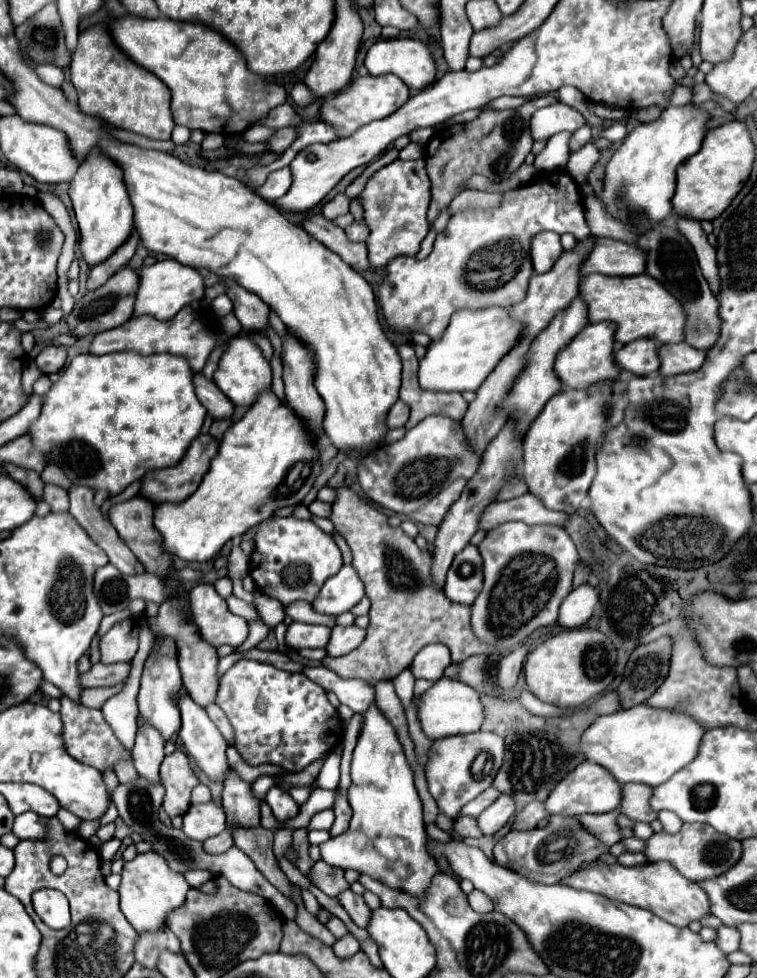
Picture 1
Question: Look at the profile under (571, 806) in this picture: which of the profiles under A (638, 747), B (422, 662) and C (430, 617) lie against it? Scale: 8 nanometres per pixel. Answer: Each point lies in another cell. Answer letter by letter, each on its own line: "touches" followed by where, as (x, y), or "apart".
A: touches (606, 769)
B: apart
C: apart

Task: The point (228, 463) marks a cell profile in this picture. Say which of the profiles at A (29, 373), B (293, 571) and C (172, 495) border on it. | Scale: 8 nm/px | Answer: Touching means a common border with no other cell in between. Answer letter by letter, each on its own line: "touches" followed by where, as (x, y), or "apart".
A: apart
B: touches (264, 520)
C: touches (198, 484)

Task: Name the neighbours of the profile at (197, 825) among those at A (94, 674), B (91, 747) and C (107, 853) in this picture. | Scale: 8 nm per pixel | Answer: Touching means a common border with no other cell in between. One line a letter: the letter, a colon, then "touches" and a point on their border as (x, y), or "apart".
A: apart
B: apart
C: apart

